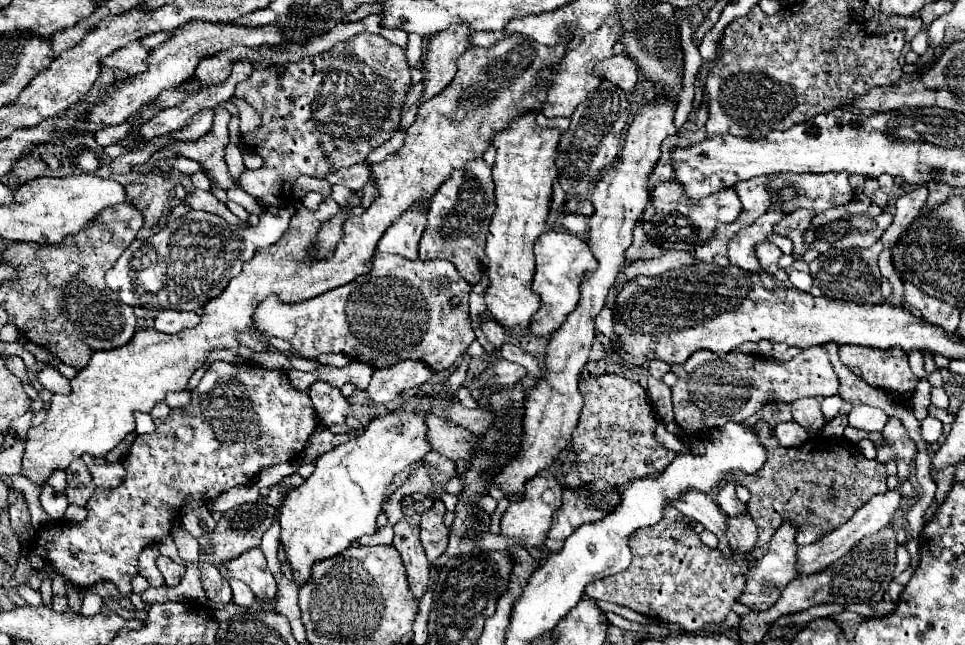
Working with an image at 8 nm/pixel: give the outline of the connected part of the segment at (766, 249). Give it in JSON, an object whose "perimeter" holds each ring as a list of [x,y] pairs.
{"perimeter":[[[761,242],[757,244],[757,258],[761,262],[761,268],[769,274],[775,274],[779,270],[779,258],[783,256],[783,252],[771,244],[771,242]]]}

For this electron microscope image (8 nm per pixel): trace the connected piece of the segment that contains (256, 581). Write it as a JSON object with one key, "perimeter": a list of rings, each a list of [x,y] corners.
{"perimeter":[[[253,548],[241,554],[239,558],[221,564],[219,570],[225,576],[225,580],[235,578],[245,582],[253,590],[257,600],[271,600],[277,594],[275,578],[267,568],[267,560],[259,548]]]}

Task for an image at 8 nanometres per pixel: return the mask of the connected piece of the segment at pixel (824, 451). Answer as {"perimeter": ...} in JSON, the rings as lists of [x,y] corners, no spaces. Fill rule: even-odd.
{"perimeter":[[[757,422],[757,432],[765,444],[769,456],[765,468],[755,474],[737,474],[735,480],[751,488],[751,498],[747,502],[749,516],[759,528],[757,546],[767,550],[775,528],[783,520],[793,520],[799,526],[797,544],[813,544],[825,534],[833,532],[875,494],[887,492],[885,466],[877,460],[867,460],[857,444],[847,438],[809,438],[799,448],[781,448],[773,438],[773,430],[767,422]]]}

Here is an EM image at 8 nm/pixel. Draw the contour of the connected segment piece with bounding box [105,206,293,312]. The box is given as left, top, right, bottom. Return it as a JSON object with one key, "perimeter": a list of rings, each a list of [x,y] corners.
{"perimeter":[[[293,208],[281,210],[277,216],[263,210],[259,226],[231,226],[223,218],[191,210],[181,218],[169,222],[157,234],[147,240],[135,240],[105,274],[107,286],[129,306],[153,308],[153,298],[161,292],[165,304],[161,308],[171,310],[201,310],[203,304],[219,296],[227,282],[241,272],[245,260],[249,260],[259,248],[275,244],[289,226]]]}

